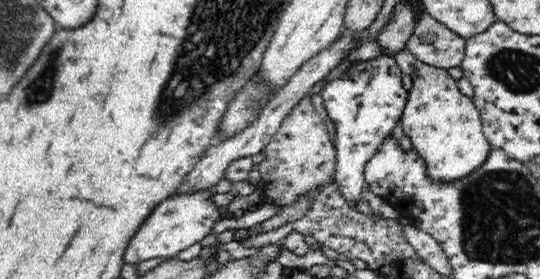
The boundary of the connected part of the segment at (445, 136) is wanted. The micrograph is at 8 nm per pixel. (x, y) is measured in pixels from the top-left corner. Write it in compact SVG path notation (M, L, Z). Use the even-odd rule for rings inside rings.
M406 48L394 60L402 73L413 79L400 120L413 148L425 159L428 175L437 180L459 180L483 165L492 146L482 131L482 116L474 101L461 94L448 69L423 63Z

